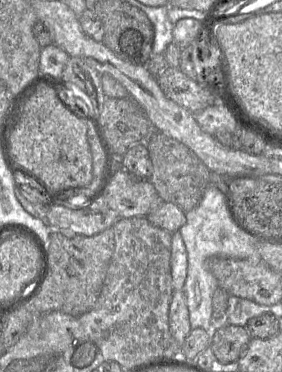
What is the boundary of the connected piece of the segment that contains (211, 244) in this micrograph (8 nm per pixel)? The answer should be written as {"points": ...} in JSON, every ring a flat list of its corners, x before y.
{"points":[[214,184,208,185,199,205,186,212,186,223,179,232,187,250,188,269,182,290,186,296,191,329,202,328,212,332,213,295,218,283,209,269,209,260,213,257,260,260,257,243,235,217,227,195]]}

